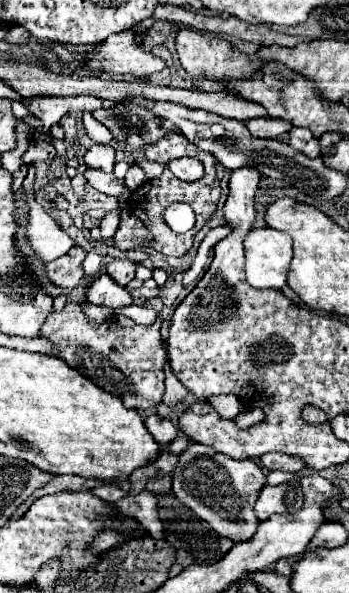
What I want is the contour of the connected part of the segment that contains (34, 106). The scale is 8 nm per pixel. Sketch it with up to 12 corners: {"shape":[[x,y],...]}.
{"shape":[[91,97],[25,99],[41,119],[45,139],[51,125],[67,113],[115,109],[119,103]]}

